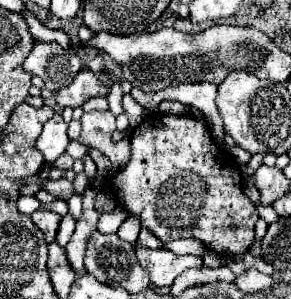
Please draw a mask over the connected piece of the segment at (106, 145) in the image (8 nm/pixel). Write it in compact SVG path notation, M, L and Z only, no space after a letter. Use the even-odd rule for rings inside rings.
M86 112L82 116L82 134L78 138L80 144L88 148L100 150L106 158L110 158L114 170L120 170L128 164L130 146L120 146L112 142L112 132L116 130L116 118L112 112Z

